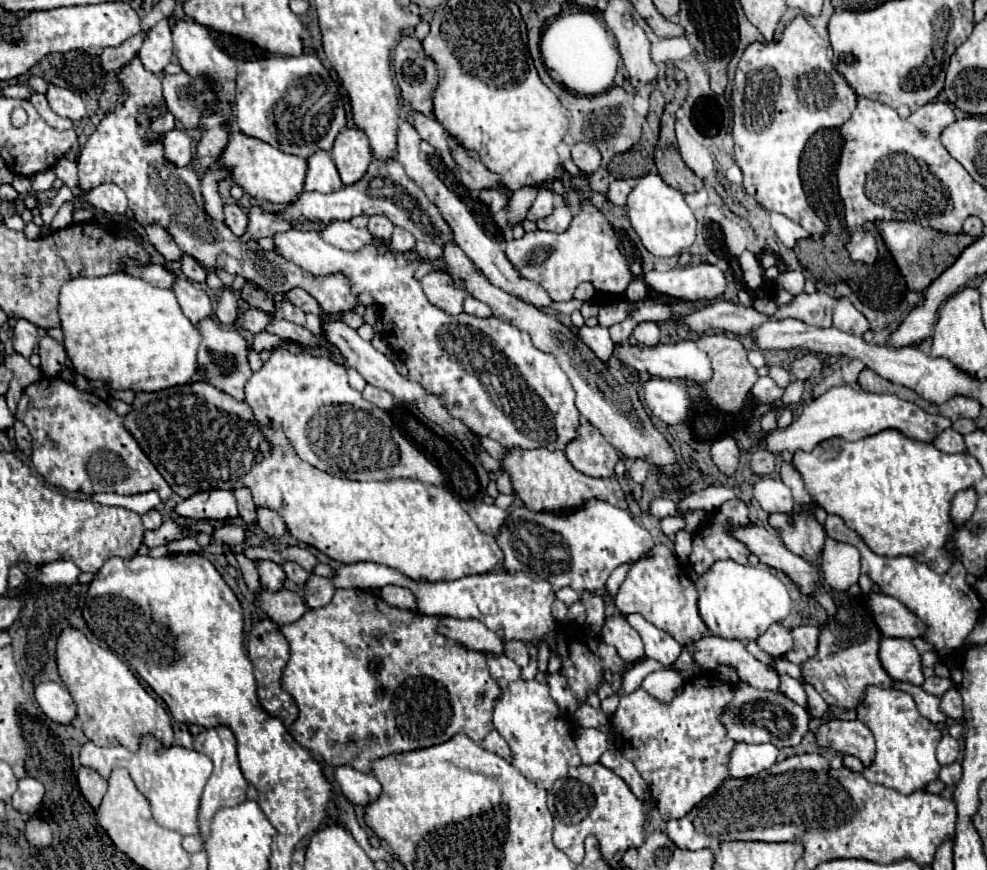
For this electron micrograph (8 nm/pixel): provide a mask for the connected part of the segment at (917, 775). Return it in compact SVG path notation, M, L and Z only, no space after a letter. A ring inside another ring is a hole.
M872 685L866 689L866 697L856 711L858 719L872 731L876 739L874 761L862 771L870 783L880 783L908 795L938 779L940 763L936 761L936 745L940 743L942 733L934 723L918 713L912 695L900 689L882 689Z

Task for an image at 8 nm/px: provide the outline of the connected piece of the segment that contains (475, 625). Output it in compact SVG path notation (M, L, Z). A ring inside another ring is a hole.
M440 617L438 621L438 633L444 637L450 637L458 643L462 643L466 649L472 651L488 651L488 653L502 653L502 639L484 627L478 619L452 619L452 617Z

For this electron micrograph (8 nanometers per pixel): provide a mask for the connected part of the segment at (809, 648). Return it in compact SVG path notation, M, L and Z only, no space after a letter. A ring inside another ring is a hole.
M804 625L804 627L796 627L792 629L792 639L794 639L794 647L792 651L788 651L784 655L784 659L802 665L806 659L810 659L812 655L816 655L816 643L818 643L818 627L812 625Z

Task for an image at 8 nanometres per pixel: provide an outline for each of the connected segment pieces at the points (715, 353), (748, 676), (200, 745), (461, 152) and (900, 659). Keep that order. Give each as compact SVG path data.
M710 333L710 335L702 335L700 339L696 339L696 345L708 355L710 363L712 363L712 377L706 381L706 383L696 383L692 379L680 379L680 383L684 385L694 385L694 387L702 387L708 397L712 399L712 403L728 413L730 411L738 411L744 407L744 401L746 401L746 395L748 391L752 389L752 385L756 383L758 375L756 375L756 369L750 365L748 357L746 357L746 349L744 345L736 339L736 337L726 337L724 333Z
M706 635L688 647L694 649L694 657L702 669L712 671L718 665L728 665L734 667L738 677L748 685L760 691L780 691L780 675L772 667L754 659L746 651L744 641L728 641L716 635Z
M212 727L212 729L202 729L196 737L194 737L194 749L208 755L214 763L214 771L204 787L204 793L200 797L200 809L198 809L198 825L200 825L200 837L208 839L210 835L210 821L214 817L214 813L222 807L234 807L246 801L246 789L248 789L248 781L244 779L240 765L238 765L238 757L236 757L236 737L228 727Z
M450 137L448 145L450 145L450 151L452 151L456 165L458 165L458 169L454 171L455 177L462 186L470 192L482 191L482 189L502 189L508 193L500 175L490 171L482 163L476 163L476 159L468 157L466 149L456 139Z
M884 637L880 643L880 661L894 681L922 685L922 659L910 639Z

